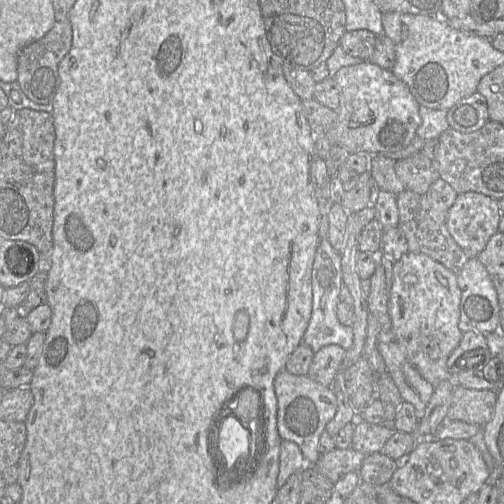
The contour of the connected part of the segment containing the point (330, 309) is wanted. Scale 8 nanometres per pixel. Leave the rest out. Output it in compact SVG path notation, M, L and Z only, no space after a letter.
M328 238L319 239L312 267L312 311L302 343L308 345L314 353L322 347L336 344L346 351L353 344L352 326L342 325L337 318L337 304L340 301L339 293L343 285L341 253L338 253L330 244Z

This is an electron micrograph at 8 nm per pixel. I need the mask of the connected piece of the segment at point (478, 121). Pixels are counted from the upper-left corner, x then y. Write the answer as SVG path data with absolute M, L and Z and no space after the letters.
M479 92L460 100L447 111L449 127L461 133L475 132L489 120L487 100Z

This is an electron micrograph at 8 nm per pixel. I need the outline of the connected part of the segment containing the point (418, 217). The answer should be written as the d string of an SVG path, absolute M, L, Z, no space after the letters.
M438 178L432 183L424 194L405 189L397 195L398 226L406 237L409 252L425 254L450 269L456 275L459 274L469 260L447 229L448 212L457 195L458 193L442 178Z

